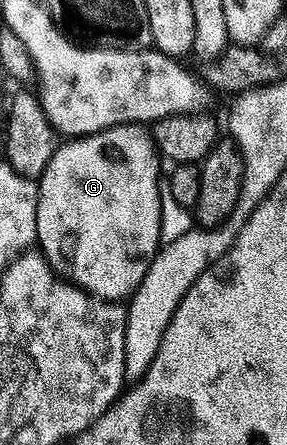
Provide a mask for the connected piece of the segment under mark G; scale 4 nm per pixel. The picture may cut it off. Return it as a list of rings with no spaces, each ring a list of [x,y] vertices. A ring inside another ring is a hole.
[[[119,123],[93,135],[69,138],[57,146],[54,157],[50,157],[50,165],[46,165],[46,169],[40,174],[36,188],[36,243],[44,259],[56,270],[58,275],[63,275],[65,279],[75,283],[77,287],[84,288],[85,291],[97,295],[100,299],[124,301],[131,296],[146,277],[148,266],[162,246],[160,237],[160,193],[162,190],[160,161],[162,162],[162,155],[157,150],[153,132],[147,126],[139,123]]]

